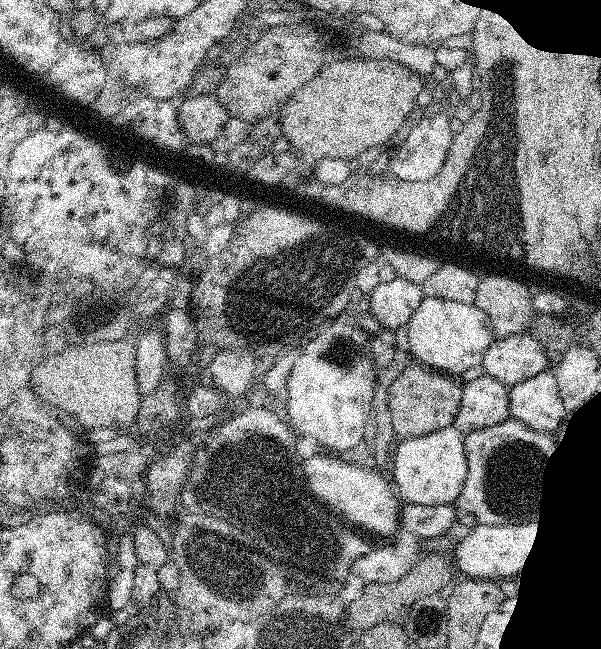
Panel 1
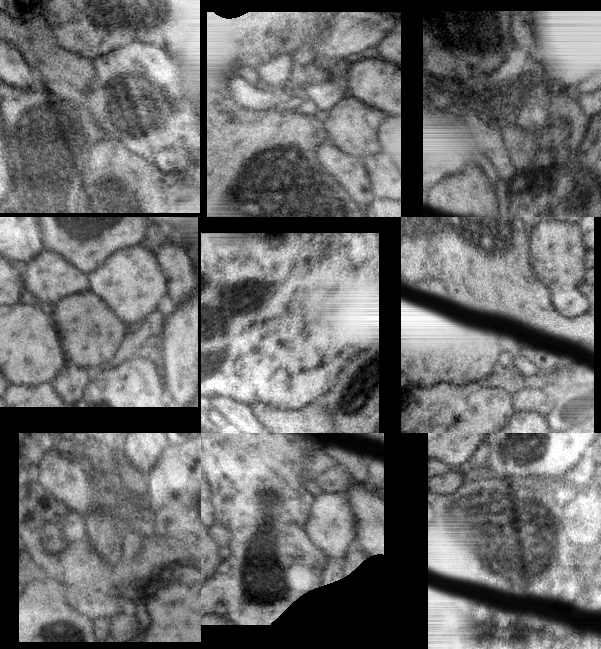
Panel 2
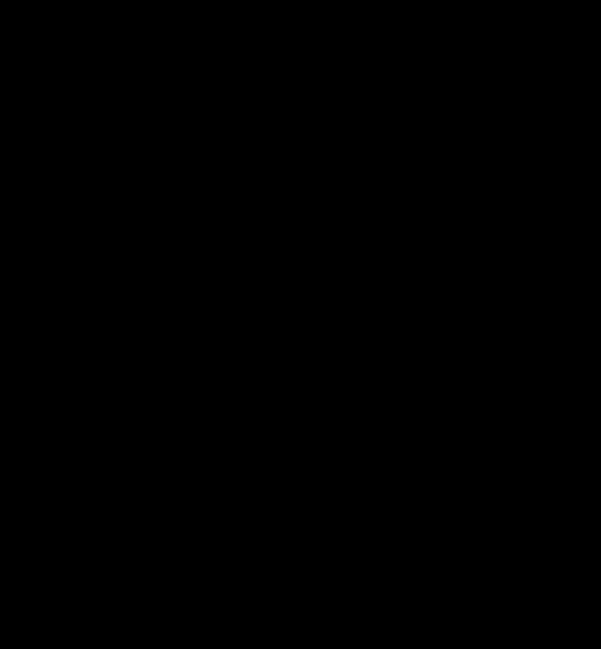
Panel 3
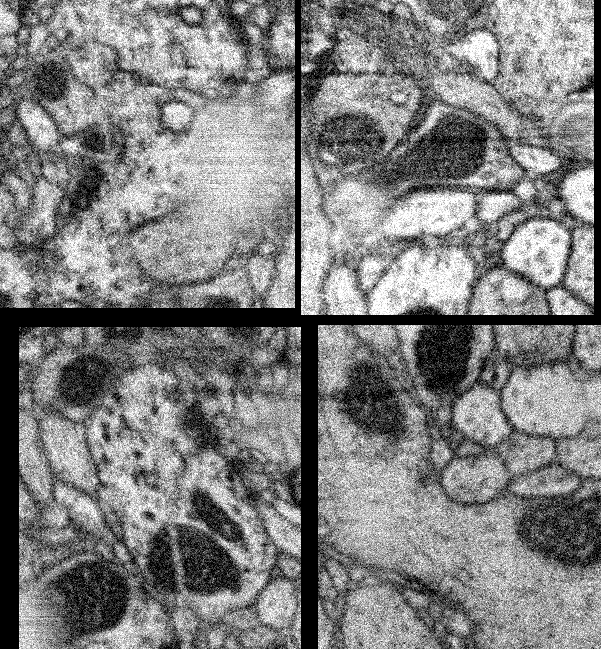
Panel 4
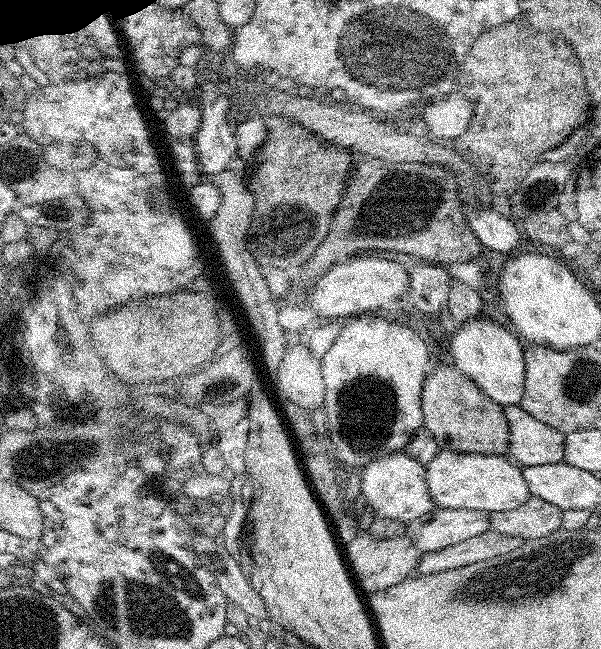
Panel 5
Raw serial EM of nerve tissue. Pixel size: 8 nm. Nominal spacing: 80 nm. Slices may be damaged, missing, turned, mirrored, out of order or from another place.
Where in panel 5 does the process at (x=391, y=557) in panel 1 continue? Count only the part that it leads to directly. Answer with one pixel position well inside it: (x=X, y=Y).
(x=495, y=232)

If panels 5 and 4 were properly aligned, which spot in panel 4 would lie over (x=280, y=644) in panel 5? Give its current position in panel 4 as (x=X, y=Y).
(x=331, y=570)

